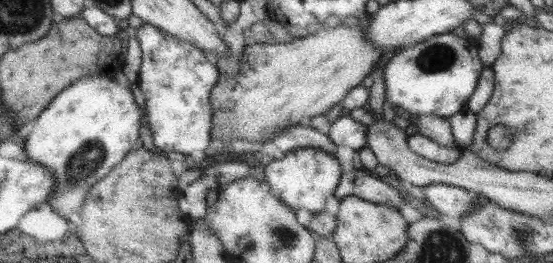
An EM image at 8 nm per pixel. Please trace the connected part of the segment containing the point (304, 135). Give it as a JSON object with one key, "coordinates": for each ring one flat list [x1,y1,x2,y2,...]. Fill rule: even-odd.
{"coordinates":[[298,123,283,128,270,140,282,154,298,148,314,148,328,152,336,159,336,148,334,143,327,137,324,130,314,129,310,125,299,125]]}

